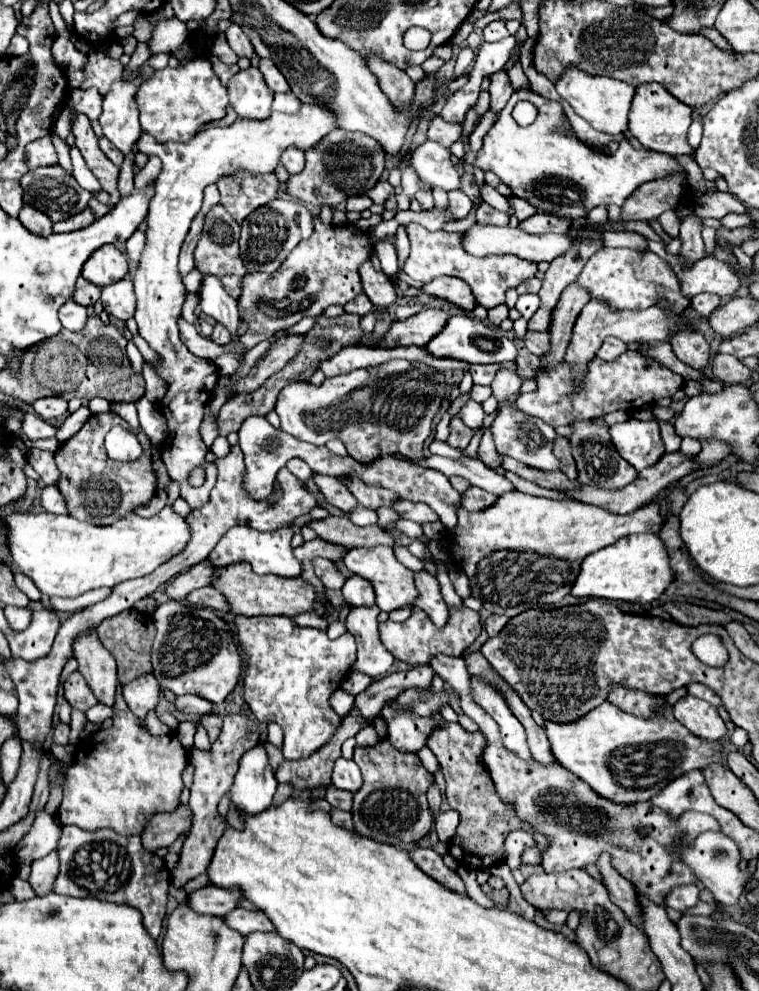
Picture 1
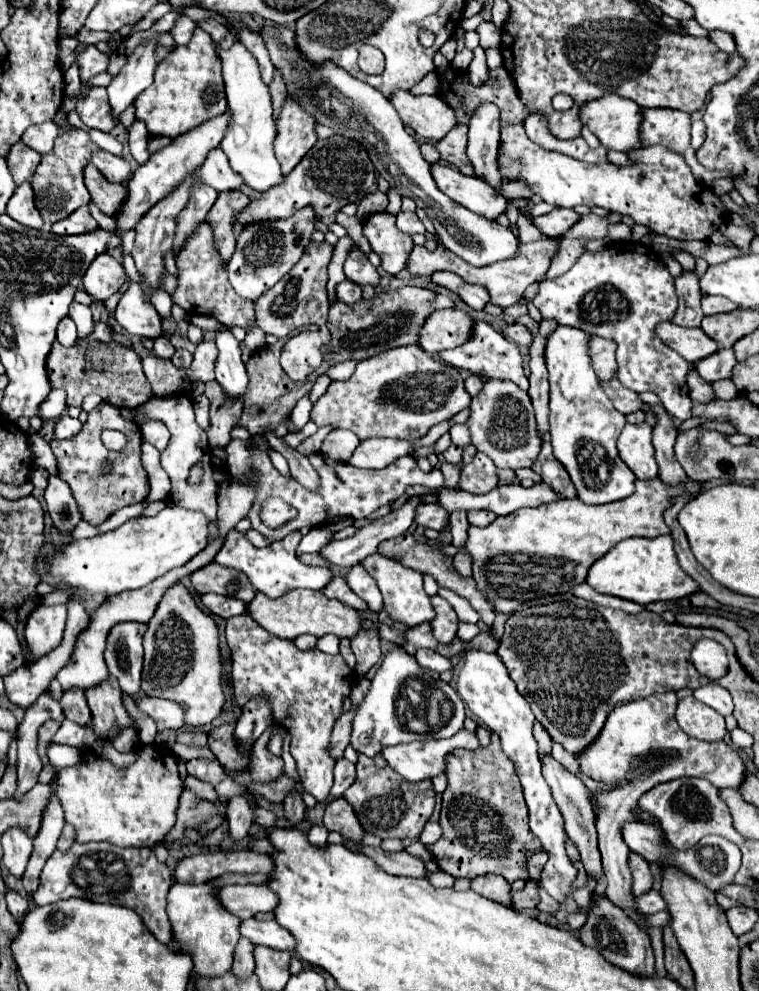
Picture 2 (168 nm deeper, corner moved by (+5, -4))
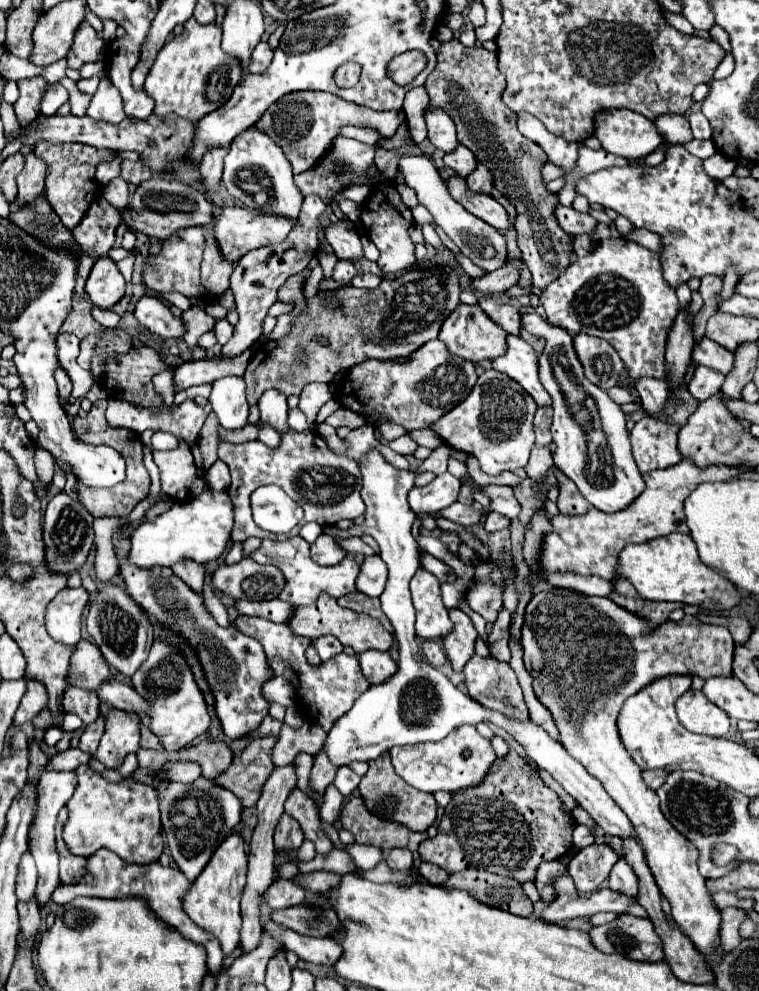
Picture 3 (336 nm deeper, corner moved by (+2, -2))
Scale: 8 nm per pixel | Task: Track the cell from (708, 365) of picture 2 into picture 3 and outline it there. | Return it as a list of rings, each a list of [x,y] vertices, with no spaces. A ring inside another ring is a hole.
[[[698,366],[692,382],[688,384],[688,392],[702,402],[708,396],[720,392],[720,384],[724,384],[724,376],[720,376],[720,372],[712,372],[712,368]]]

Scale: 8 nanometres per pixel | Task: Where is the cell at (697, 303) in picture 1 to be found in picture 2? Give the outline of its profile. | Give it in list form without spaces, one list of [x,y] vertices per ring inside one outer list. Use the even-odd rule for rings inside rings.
[[[705,296],[701,300],[701,308],[705,314],[721,314],[721,312],[733,312],[739,306],[735,306],[735,302],[723,298],[723,296]]]

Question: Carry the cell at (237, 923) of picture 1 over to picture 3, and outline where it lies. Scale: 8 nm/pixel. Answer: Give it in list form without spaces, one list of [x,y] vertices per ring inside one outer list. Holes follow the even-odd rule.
[[[268,920],[262,926],[262,930],[268,936],[276,936],[276,940],[280,940],[284,950],[296,952],[298,958],[302,958],[306,962],[332,966],[332,962],[338,960],[338,956],[342,954],[342,948],[334,940],[298,934],[298,932],[292,932],[292,928],[284,928],[284,924],[276,924],[274,920]]]

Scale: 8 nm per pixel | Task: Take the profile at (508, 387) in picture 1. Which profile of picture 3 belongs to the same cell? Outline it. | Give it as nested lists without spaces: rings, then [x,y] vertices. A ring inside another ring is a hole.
[[[486,370],[470,396],[444,414],[432,428],[452,446],[464,450],[480,460],[480,466],[486,474],[496,476],[504,470],[524,468],[530,458],[534,444],[532,420],[536,412],[536,402],[528,392],[520,388],[512,378],[496,370]]]

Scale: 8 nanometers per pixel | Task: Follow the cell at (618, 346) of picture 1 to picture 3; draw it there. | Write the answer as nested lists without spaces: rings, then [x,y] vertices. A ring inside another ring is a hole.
[[[576,334],[574,346],[584,366],[584,374],[592,384],[600,386],[602,390],[610,390],[618,384],[624,362],[606,340],[592,338],[588,334]]]

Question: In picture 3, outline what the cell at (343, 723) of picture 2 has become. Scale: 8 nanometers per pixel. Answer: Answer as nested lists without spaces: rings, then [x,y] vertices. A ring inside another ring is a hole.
[[[318,752],[314,756],[314,768],[310,774],[310,786],[316,792],[324,792],[324,788],[334,780],[338,768],[332,768],[332,764],[328,764],[328,756],[324,756],[324,752]]]

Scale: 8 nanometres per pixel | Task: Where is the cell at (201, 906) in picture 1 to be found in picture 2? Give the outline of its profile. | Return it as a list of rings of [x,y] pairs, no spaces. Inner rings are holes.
[[[223,886],[219,890],[219,900],[229,912],[241,920],[253,918],[257,912],[271,912],[277,908],[277,894],[269,886]]]

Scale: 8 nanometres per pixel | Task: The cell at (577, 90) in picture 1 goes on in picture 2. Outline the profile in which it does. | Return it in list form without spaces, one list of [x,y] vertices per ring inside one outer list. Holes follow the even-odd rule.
[[[605,96],[587,102],[587,106],[581,108],[581,122],[607,150],[629,152],[643,146],[639,136],[643,110],[625,98]]]

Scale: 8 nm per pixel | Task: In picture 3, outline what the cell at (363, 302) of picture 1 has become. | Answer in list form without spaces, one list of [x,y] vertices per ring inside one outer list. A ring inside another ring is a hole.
[[[340,260],[340,262],[336,264],[336,268],[334,268],[334,276],[332,276],[332,278],[334,278],[336,282],[346,282],[346,284],[350,284],[356,274],[358,274],[358,272],[356,272],[354,264]]]

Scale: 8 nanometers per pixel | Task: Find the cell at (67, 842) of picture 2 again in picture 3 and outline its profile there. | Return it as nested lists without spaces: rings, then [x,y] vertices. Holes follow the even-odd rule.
[[[62,808],[58,814],[58,824],[56,824],[56,844],[60,854],[60,882],[76,884],[76,880],[80,880],[80,876],[84,874],[84,858],[72,856],[72,852],[68,852],[68,846],[62,840],[62,830],[66,822],[68,822],[68,810]]]

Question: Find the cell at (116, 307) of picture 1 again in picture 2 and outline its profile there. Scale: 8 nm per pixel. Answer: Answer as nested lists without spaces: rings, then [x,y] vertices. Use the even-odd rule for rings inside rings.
[[[131,284],[131,288],[127,288],[123,294],[121,302],[115,308],[115,320],[125,328],[125,332],[133,336],[161,336],[161,316],[137,284]]]

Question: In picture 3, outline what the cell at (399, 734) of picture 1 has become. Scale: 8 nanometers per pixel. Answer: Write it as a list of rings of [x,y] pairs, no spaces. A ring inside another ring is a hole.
[[[460,726],[440,742],[426,742],[414,746],[396,746],[390,750],[392,764],[410,786],[434,794],[436,790],[456,792],[460,788],[478,784],[496,760],[490,740],[482,738],[474,726]]]

